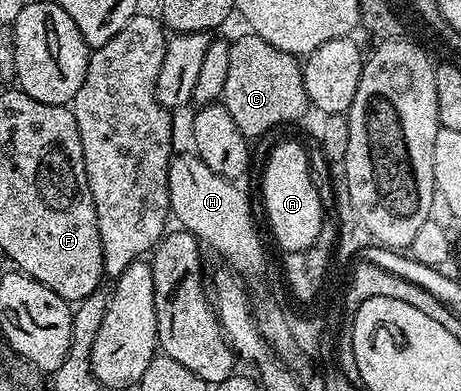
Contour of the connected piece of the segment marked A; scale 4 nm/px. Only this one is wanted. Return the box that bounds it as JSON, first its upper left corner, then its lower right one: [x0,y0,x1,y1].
[260,142,324,253]

